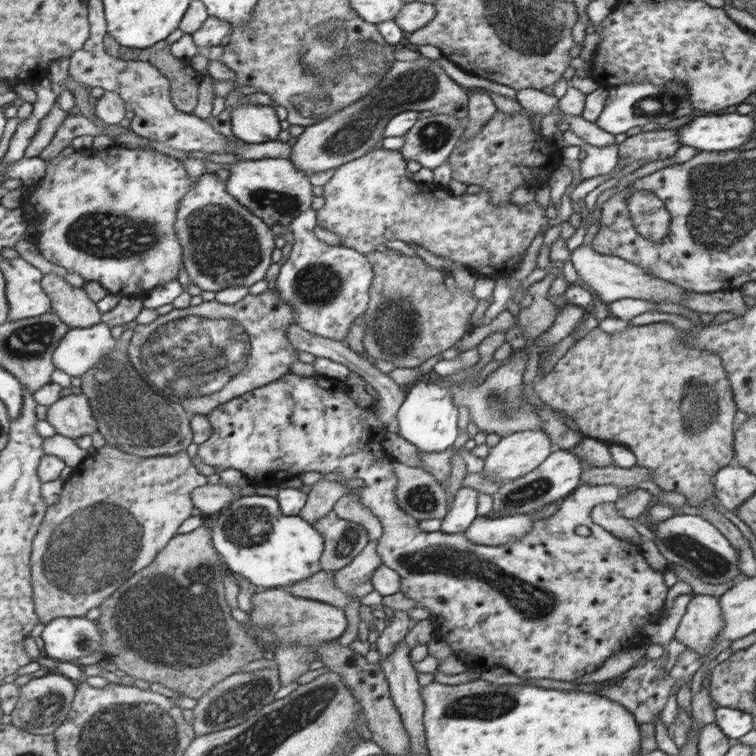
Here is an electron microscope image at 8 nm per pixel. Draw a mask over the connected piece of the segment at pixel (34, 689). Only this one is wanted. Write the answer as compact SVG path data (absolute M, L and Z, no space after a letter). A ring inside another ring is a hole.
M48 672L42 677L32 678L21 687L20 698L11 712L11 722L31 734L54 734L70 713L77 690L78 682L58 672Z

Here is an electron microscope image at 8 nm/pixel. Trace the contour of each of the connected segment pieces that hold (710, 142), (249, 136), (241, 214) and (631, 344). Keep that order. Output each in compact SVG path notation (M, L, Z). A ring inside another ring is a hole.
M736 112L700 115L692 117L687 124L675 130L680 146L706 152L729 151L747 142L753 121L751 115L743 116Z
M231 90L225 96L225 109L232 107L231 127L237 139L250 144L277 140L281 132L281 120L273 107L257 105L237 105L243 98Z
M215 172L194 178L191 192L185 194L175 229L183 245L184 268L189 280L202 290L219 292L233 286L253 286L265 280L273 264L275 232L264 220L229 194L225 181Z
M667 322L649 323L640 326L628 326L622 331L613 334L607 334L599 327L591 329L573 346L559 358L553 368L546 374L541 376L539 380L533 383L534 392L539 400L544 404L549 404L553 410L565 412L569 418L575 422L577 430L581 431L583 437L597 439L611 445L621 445L630 450L635 457L637 466L651 470L651 481L653 481L662 491L675 491L685 496L690 506L698 506L701 500L714 496L713 477L722 466L727 464L735 464L736 451L733 450L733 431L737 430L737 403L733 394L733 386L729 380L728 372L725 370L724 363L717 354L711 354L708 351L699 351L694 347L689 348L684 342L681 331L675 330L671 324ZM659 456L665 462L685 462L685 482L667 482L667 472L659 476Z

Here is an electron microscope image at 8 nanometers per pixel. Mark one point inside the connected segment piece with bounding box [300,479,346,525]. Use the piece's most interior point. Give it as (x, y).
(322, 496)

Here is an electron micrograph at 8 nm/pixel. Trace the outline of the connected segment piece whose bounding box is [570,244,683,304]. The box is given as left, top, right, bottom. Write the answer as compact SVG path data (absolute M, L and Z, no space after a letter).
M580 244L571 250L570 261L579 278L584 283L587 283L587 286L591 288L590 291L595 292L596 296L606 304L629 297L654 303L667 302L676 304L681 304L681 299L683 299L683 288L680 288L677 284L661 280L661 278L655 278L655 274L649 274L643 268L639 268L639 266L620 258L599 254L599 252L595 252L591 248L591 244Z

